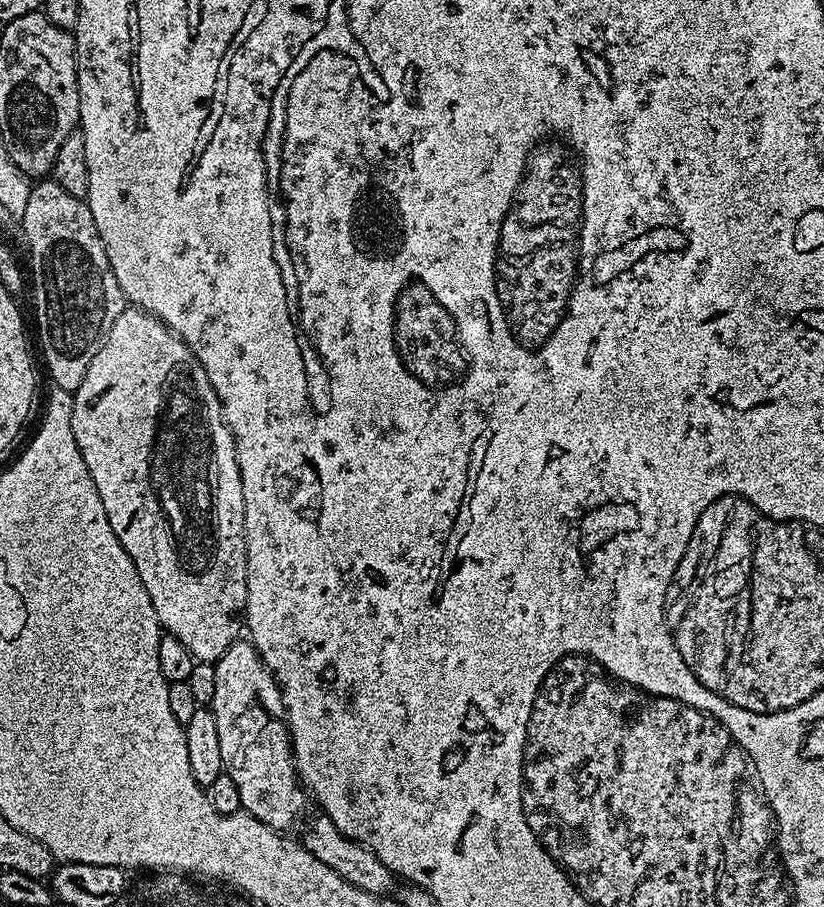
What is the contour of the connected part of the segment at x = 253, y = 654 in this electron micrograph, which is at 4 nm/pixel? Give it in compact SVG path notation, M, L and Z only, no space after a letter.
M241 638L230 646L230 650L226 650L226 654L222 654L222 658L215 663L216 673L214 674L215 691L214 698L211 702L212 713L214 714L214 722L218 722L218 743L222 749L222 762L227 776L234 778L234 786L238 786L238 798L243 811L249 812L254 818L258 818L258 822L262 822L266 826L277 830L288 830L284 828L292 828L296 824L296 819L304 812L304 800L306 801L306 789L300 782L299 776L296 774L296 761L292 755L292 738L288 734L288 726L284 719L284 699L280 693L280 687L277 686L276 680L272 677L272 671L262 662L262 658L258 654L258 650L247 639Z

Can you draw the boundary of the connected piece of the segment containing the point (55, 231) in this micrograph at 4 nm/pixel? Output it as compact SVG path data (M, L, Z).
M51 178L41 179L32 185L22 224L24 224L24 236L28 239L28 248L32 251L30 292L32 288L33 294L36 295L36 328L40 331L40 348L44 351L44 364L48 367L49 378L53 380L51 383L55 387L74 394L78 390L78 386L82 386L82 378L86 378L86 370L90 366L90 362L94 362L94 354L98 354L98 350L104 345L110 326L114 326L114 318L118 318L118 314L124 312L126 301L118 286L118 278L114 278L114 270L110 270L110 258L106 258L106 250L102 238L98 234L98 226L94 226L94 214L90 214L87 203L81 197L66 194L66 190L62 190L62 186L58 186Z

